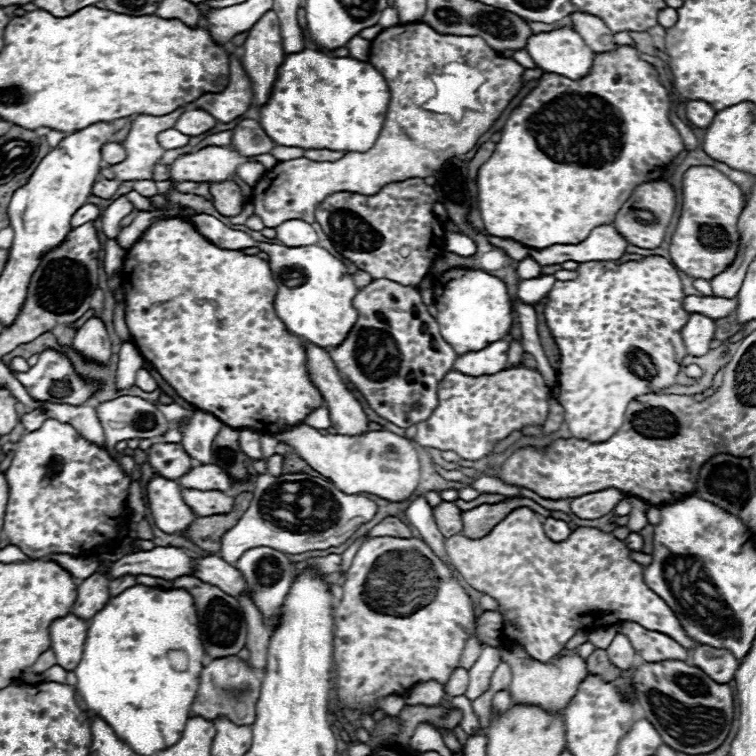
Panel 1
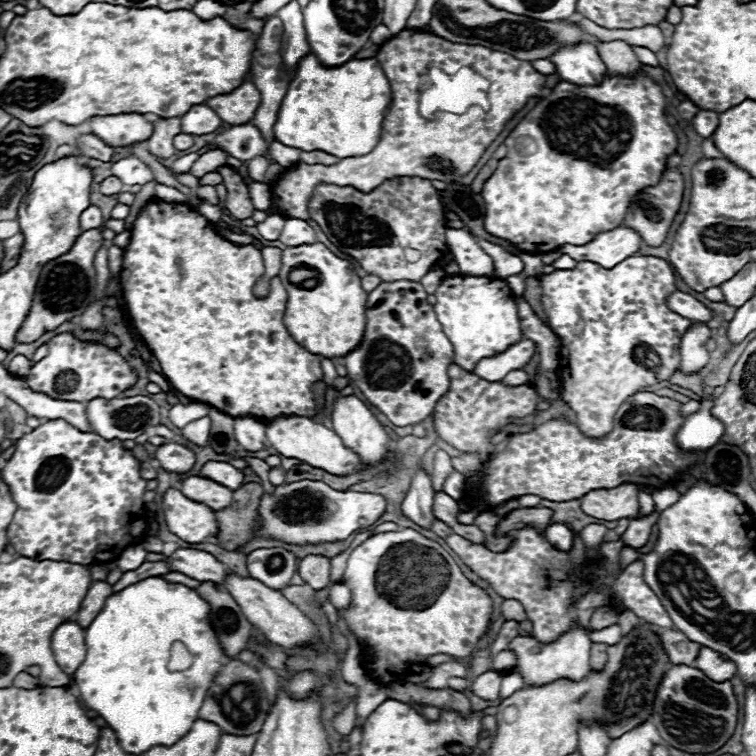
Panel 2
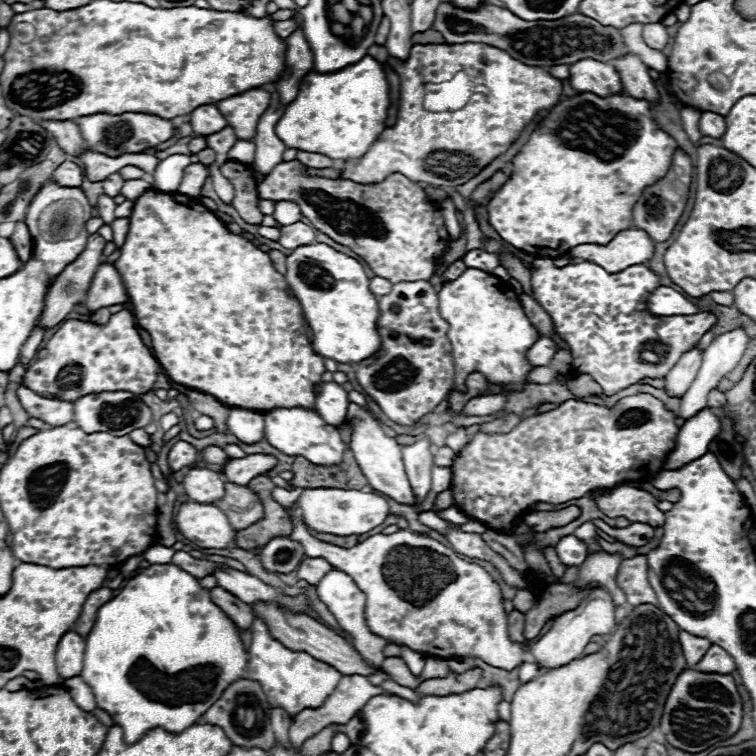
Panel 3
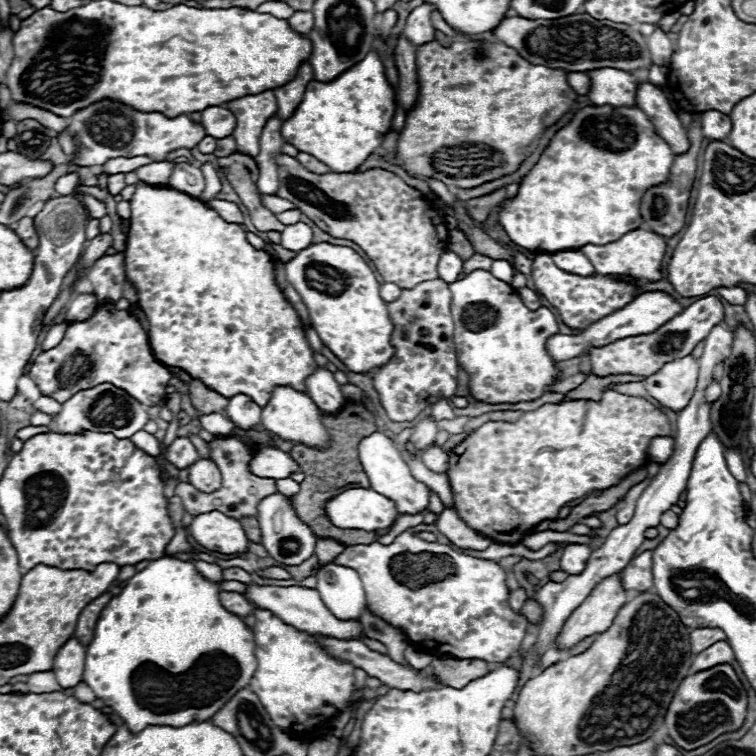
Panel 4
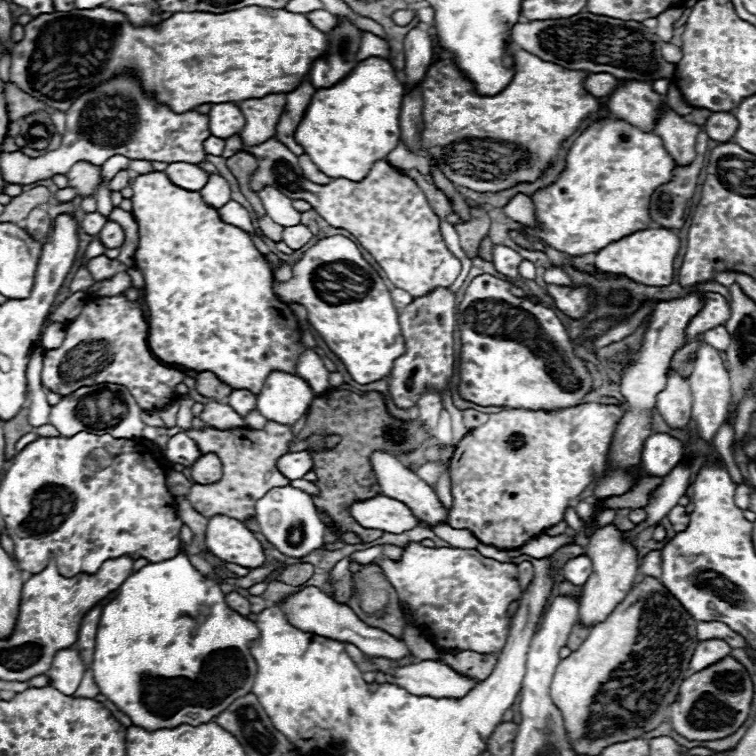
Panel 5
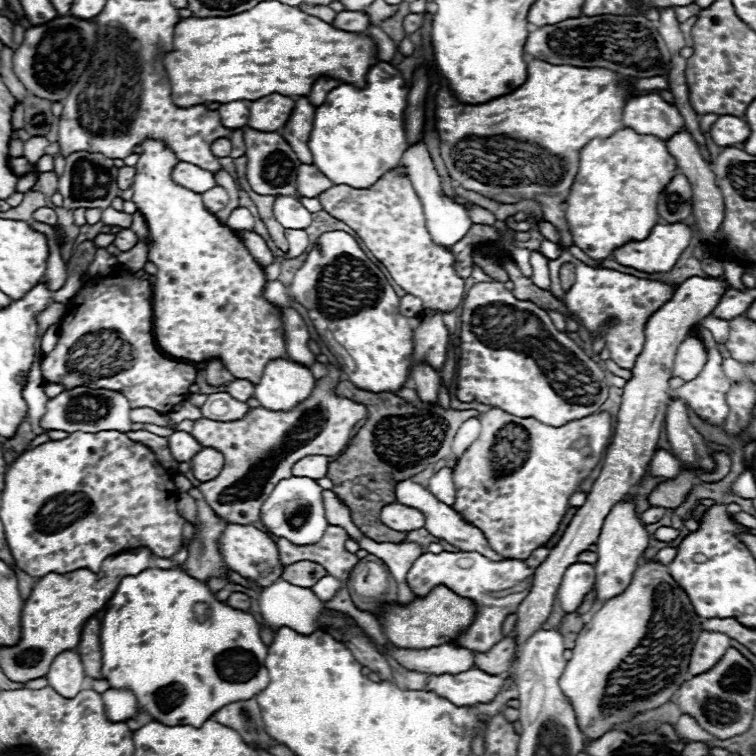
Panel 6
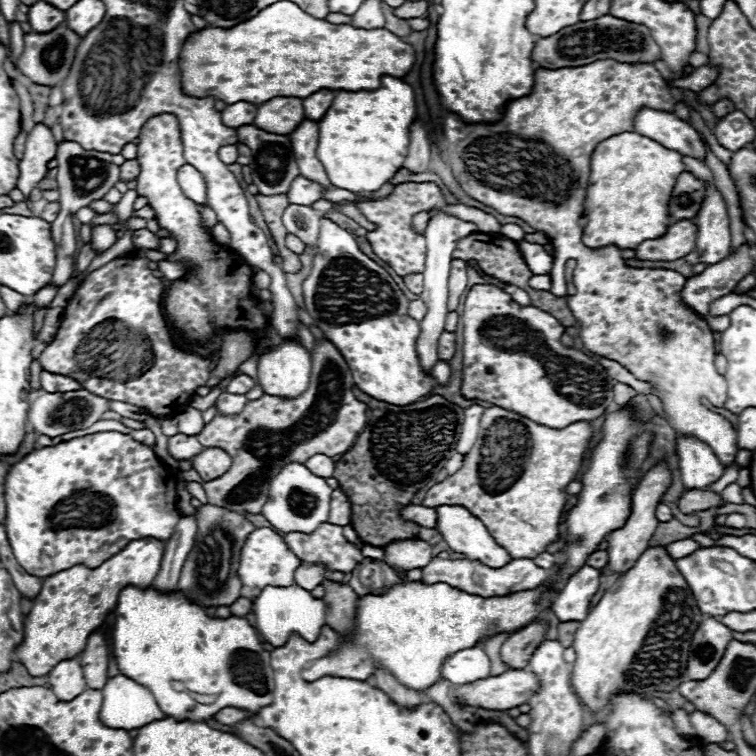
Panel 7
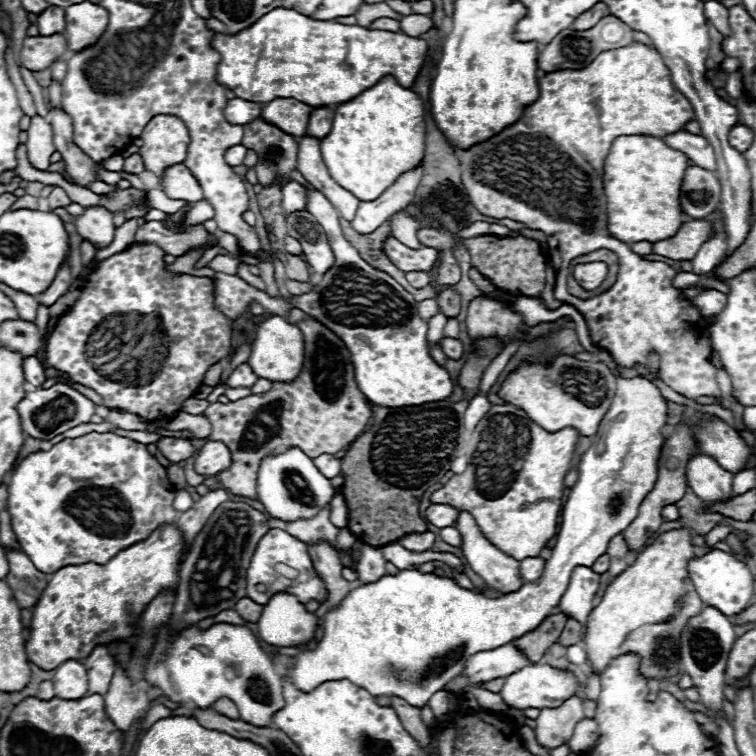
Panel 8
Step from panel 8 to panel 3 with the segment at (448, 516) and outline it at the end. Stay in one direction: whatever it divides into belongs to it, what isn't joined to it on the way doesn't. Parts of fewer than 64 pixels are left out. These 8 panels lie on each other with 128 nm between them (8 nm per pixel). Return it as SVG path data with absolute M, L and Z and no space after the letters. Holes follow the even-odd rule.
M304 488L298 496L294 508L302 512L304 524L314 532L350 536L364 534L380 526L388 516L388 502L376 492L364 490L338 490L338 488Z

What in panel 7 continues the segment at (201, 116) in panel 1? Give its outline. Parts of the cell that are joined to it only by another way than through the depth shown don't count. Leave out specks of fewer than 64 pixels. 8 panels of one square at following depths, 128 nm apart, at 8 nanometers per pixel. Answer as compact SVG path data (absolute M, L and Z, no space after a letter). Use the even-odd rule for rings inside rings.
M236 102L236 104L228 104L222 110L222 122L230 128L238 128L244 124L250 124L256 116L256 106L250 102Z

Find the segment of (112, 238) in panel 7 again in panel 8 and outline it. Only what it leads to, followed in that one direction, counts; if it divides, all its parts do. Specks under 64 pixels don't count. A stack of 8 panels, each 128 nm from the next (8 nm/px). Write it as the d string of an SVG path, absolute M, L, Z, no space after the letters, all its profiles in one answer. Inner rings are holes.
M100 206L86 208L86 212L76 220L76 230L82 238L88 238L98 250L106 248L112 242L116 230L116 226L112 224L112 212Z

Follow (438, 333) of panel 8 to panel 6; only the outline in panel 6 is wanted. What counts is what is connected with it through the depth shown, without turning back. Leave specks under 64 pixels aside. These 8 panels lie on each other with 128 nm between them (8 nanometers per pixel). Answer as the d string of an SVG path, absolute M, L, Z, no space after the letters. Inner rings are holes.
M420 140L420 142L416 142L416 144L412 144L412 146L406 148L406 152L402 156L402 164L406 166L408 176L410 176L414 188L416 188L420 200L422 200L426 222L428 222L428 230L430 230L434 242L438 242L442 246L452 246L458 240L462 240L466 236L466 232L470 230L472 220L470 220L468 210L464 206L452 202L448 196L444 196L442 186L440 186L440 176L434 170L434 164L432 164L432 158L428 154L428 148L426 148L424 140ZM418 364L412 372L412 378L416 382L418 398L424 404L438 404L438 388L440 388L438 372L428 364Z

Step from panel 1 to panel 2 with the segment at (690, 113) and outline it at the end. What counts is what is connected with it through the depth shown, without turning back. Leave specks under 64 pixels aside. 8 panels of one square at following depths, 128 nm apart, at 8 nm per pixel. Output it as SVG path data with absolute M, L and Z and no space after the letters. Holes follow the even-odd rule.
M700 108L698 114L692 118L692 124L694 124L694 130L696 130L700 136L708 138L708 136L712 136L712 132L718 128L718 112Z

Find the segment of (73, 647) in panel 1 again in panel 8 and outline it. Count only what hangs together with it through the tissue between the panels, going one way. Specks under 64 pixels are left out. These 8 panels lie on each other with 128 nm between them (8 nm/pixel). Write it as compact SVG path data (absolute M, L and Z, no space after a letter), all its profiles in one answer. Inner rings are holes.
M68 660L56 668L52 678L54 692L62 700L78 700L88 694L88 674L84 664L78 660Z

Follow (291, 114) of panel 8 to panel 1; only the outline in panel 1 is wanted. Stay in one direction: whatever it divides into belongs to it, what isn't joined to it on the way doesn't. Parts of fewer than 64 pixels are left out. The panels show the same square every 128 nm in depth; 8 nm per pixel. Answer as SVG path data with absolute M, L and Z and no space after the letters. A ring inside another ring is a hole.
M230 54L230 78L228 86L222 92L206 92L196 98L192 104L196 108L206 108L212 116L218 116L218 122L232 122L242 116L252 102L252 84L248 74L242 68L242 62L236 54Z

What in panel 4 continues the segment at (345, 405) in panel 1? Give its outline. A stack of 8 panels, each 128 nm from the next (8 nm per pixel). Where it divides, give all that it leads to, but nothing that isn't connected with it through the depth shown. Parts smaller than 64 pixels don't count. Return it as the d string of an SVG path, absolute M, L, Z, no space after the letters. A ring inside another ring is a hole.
M374 432L374 434L360 440L358 458L360 458L360 464L362 464L368 480L370 480L370 488L382 496L394 500L400 514L418 514L418 512L424 512L428 508L430 490L422 482L414 480L402 454L394 446L394 442L390 438L386 438L382 432Z

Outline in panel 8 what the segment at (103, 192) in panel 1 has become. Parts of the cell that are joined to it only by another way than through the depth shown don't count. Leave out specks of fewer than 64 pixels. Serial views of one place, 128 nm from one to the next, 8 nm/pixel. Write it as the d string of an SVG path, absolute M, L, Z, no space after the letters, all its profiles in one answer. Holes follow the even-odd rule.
M132 154L132 156L126 158L122 170L128 172L128 174L140 174L144 170L144 162L142 162L142 158L138 154Z

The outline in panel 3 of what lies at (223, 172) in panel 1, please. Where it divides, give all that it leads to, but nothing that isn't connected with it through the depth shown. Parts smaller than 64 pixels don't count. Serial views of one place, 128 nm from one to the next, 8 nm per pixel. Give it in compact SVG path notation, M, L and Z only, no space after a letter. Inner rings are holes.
M238 140L228 152L228 160L242 160L242 164L250 164L254 160L254 144ZM200 162L190 164L184 170L184 178L182 178L182 184L178 186L178 192L186 194L190 198L200 196L200 188L206 178L208 178L208 168L204 164L200 164Z

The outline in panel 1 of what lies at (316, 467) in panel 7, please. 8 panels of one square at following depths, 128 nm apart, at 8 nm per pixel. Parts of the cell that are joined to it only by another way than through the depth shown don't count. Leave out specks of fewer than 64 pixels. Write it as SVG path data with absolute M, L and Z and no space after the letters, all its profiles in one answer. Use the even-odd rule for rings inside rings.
M204 464L192 468L178 480L180 488L218 488L220 492L230 488L230 478L216 464Z

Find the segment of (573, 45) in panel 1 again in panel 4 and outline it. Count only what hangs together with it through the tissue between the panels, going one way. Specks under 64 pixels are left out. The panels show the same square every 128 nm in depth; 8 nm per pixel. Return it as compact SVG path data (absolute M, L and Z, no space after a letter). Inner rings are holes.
M596 68L586 72L590 78L588 98L602 106L636 106L636 78L618 68Z

